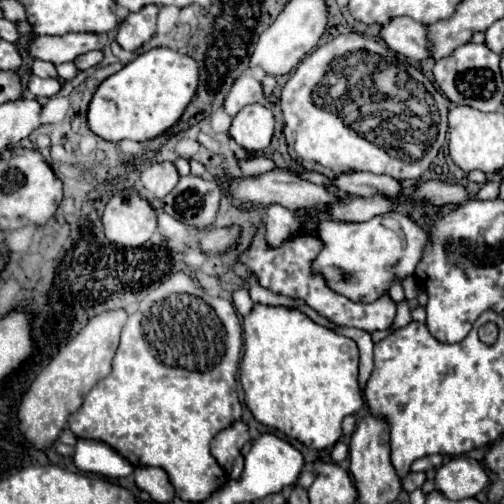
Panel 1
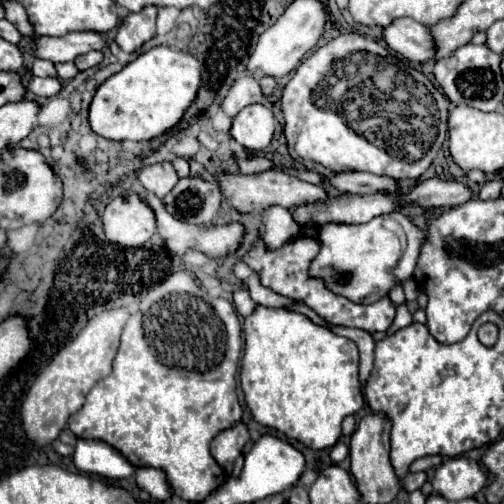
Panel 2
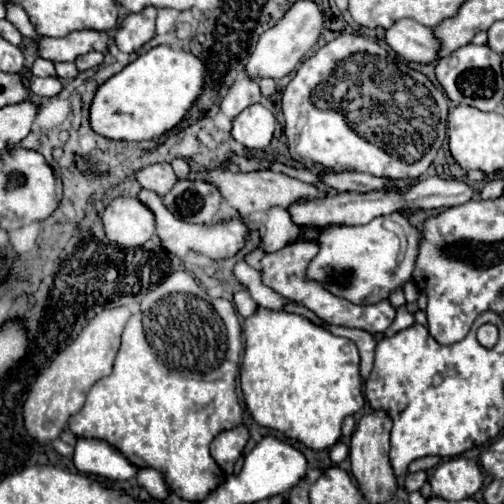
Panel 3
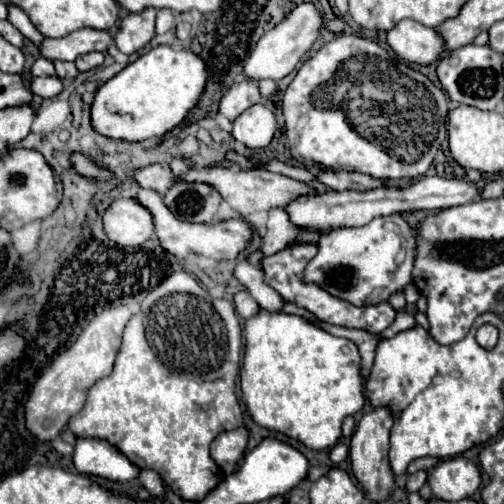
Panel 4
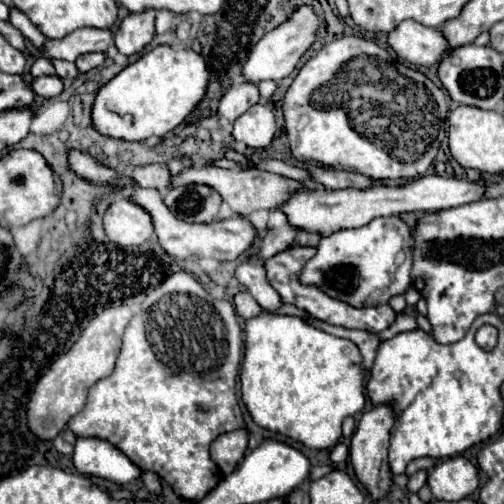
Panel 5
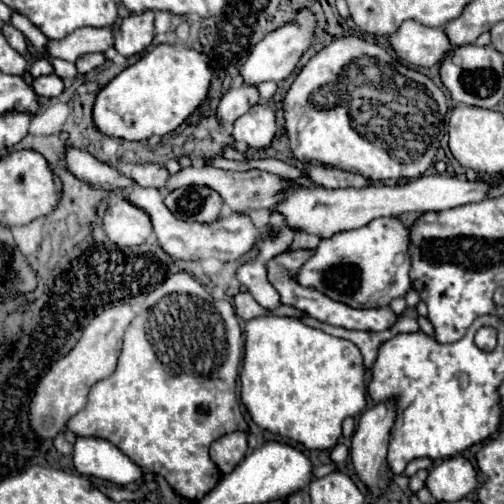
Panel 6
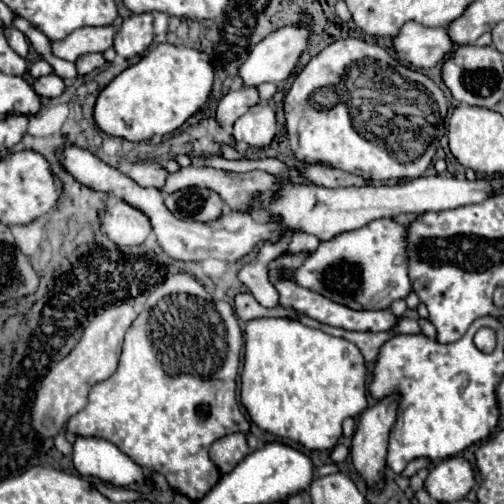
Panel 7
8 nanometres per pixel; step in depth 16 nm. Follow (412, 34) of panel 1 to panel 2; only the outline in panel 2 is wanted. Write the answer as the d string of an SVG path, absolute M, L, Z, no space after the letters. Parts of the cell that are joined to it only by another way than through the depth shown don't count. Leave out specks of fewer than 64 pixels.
M396 18L382 30L384 42L408 60L424 62L434 58L434 44L424 24L412 18Z

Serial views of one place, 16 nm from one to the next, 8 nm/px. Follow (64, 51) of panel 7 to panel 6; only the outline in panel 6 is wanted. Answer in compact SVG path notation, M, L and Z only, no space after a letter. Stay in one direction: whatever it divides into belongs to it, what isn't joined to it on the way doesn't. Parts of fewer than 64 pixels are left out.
M78 28L62 40L48 40L46 54L74 62L88 52L106 52L112 46L112 28Z

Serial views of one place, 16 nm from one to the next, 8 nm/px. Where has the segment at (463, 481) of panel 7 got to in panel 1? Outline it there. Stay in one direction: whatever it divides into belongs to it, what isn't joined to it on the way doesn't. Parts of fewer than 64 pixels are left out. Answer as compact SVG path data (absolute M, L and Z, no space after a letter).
M458 456L458 458L448 458L436 470L434 484L436 490L440 490L446 498L462 500L482 492L490 484L490 478L486 468L478 460Z

